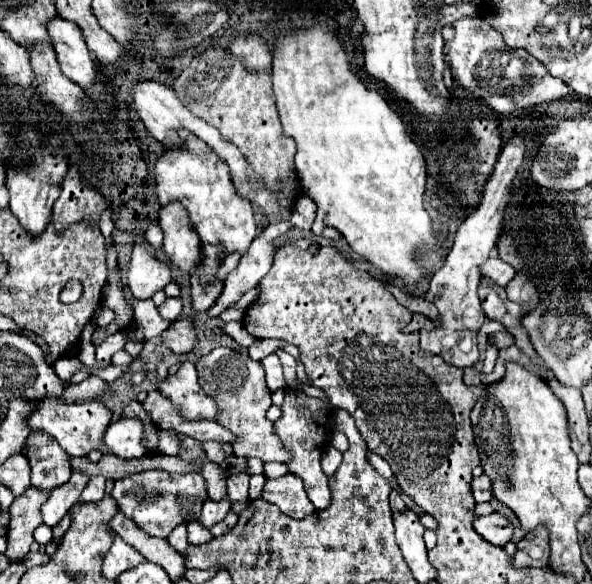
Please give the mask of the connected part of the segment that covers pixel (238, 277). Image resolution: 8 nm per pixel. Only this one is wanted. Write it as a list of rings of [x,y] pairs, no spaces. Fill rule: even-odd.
[[[287,220],[273,222],[273,224],[269,224],[267,230],[263,230],[253,240],[253,244],[249,246],[249,252],[245,252],[239,266],[233,272],[229,272],[223,294],[219,296],[215,306],[207,312],[209,318],[219,318],[219,314],[223,314],[229,308],[229,304],[235,304],[241,298],[241,294],[247,292],[247,288],[253,288],[261,282],[261,278],[269,272],[269,268],[273,264],[275,238],[285,234],[289,230],[289,226],[291,224]]]

